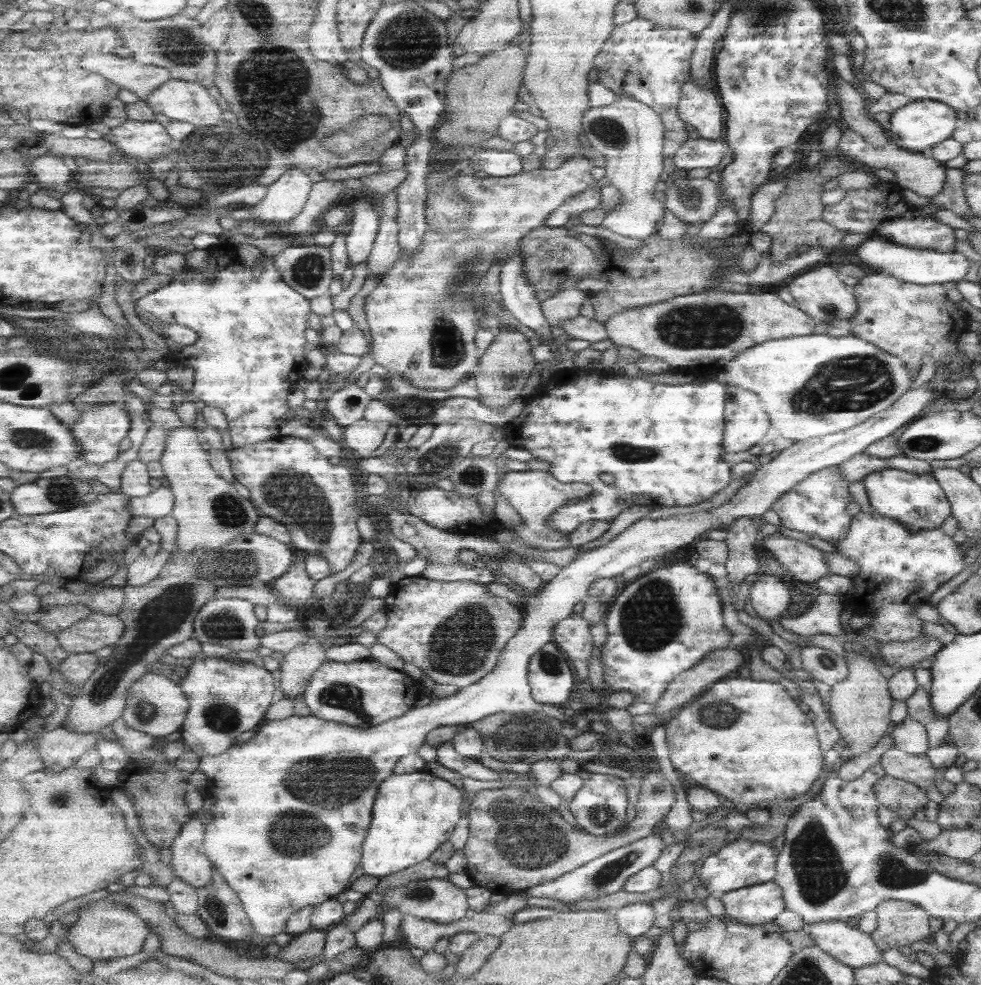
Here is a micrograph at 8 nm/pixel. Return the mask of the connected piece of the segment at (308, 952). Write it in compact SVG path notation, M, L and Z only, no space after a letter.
M312 929L304 934L293 937L293 940L280 953L272 958L285 962L299 962L324 954L326 948L327 930Z

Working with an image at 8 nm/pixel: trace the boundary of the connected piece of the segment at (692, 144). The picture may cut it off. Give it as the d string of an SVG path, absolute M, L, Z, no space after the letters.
M699 137L689 139L672 159L674 165L683 171L715 168L721 164L723 156L727 156L730 152L730 146L726 142Z

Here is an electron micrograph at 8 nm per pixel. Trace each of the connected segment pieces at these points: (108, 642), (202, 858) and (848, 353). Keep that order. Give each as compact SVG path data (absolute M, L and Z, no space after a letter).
M94 612L58 632L58 639L71 655L90 653L117 644L125 629L119 615Z
M199 811L193 812L189 823L182 828L181 834L170 844L171 864L174 874L193 888L207 888L214 883L214 864L203 852L207 823L201 822Z
M815 332L807 336L769 340L742 352L735 360L722 367L723 370L717 374L716 380L755 392L761 396L761 400L767 400L773 426L779 428L779 434L783 438L794 443L847 431L847 428L878 415L887 406L895 403L912 383L912 378L897 357L851 334L831 338L829 333Z

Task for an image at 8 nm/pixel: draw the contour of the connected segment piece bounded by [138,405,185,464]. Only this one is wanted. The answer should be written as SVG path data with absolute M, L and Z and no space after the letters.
M156 406L148 412L151 421L149 432L139 448L138 460L141 462L161 461L167 448L167 437L175 429L184 428L185 422L179 418L179 414L170 409Z

